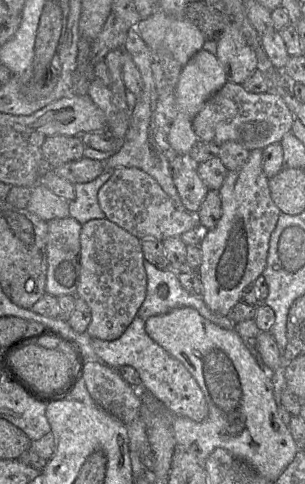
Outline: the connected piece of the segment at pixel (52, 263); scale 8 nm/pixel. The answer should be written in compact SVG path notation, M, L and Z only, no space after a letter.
M70 216L47 221L45 293L55 297L76 293L80 278L81 227L82 225Z

